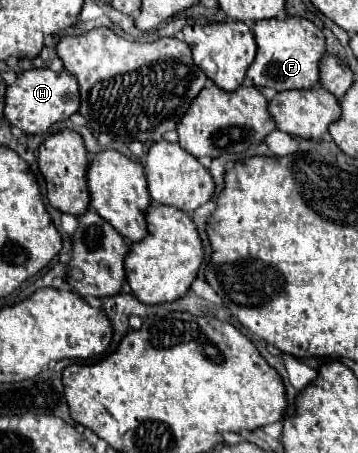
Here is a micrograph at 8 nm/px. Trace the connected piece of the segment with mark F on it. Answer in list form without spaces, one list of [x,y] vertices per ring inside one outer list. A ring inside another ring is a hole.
[[[285,16],[257,22],[253,28],[257,42],[255,62],[247,70],[247,78],[259,86],[271,86],[277,92],[283,90],[303,90],[319,84],[319,62],[325,56],[325,36],[307,18]]]

